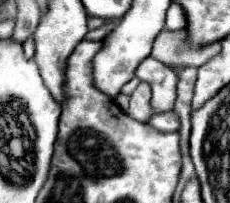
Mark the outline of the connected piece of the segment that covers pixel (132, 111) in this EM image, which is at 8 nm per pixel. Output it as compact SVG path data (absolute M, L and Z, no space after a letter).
M140 82L140 86L130 96L130 106L128 106L126 114L134 120L146 122L146 118L151 118L153 115L148 100L150 100L150 86L146 82Z

